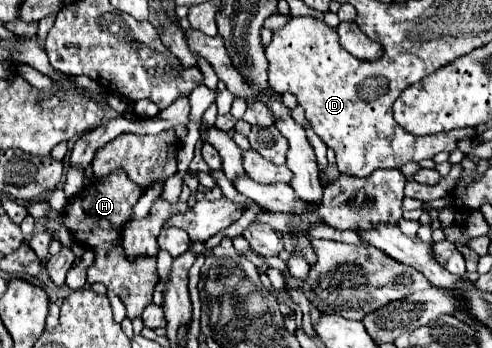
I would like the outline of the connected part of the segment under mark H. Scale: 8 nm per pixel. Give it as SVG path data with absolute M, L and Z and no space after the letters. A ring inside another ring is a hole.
M113 173L109 181L97 181L93 179L91 187L83 189L79 195L71 197L67 207L63 209L63 219L61 221L49 221L47 231L57 233L61 225L67 227L71 237L83 245L85 249L93 249L95 253L95 263L87 269L87 283L103 283L107 289L115 291L119 299L125 303L127 309L127 319L141 317L143 309L153 303L153 291L159 281L157 275L157 259L155 257L137 257L137 261L129 261L125 257L125 249L121 249L121 233L125 225L133 219L133 205L139 201L139 197L145 195L125 173Z

